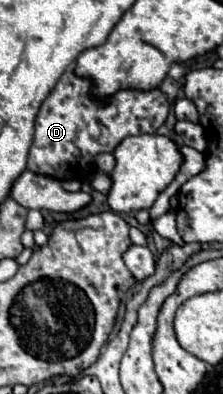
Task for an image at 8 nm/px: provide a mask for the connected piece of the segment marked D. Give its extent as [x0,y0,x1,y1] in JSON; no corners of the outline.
[27,71,169,181]

